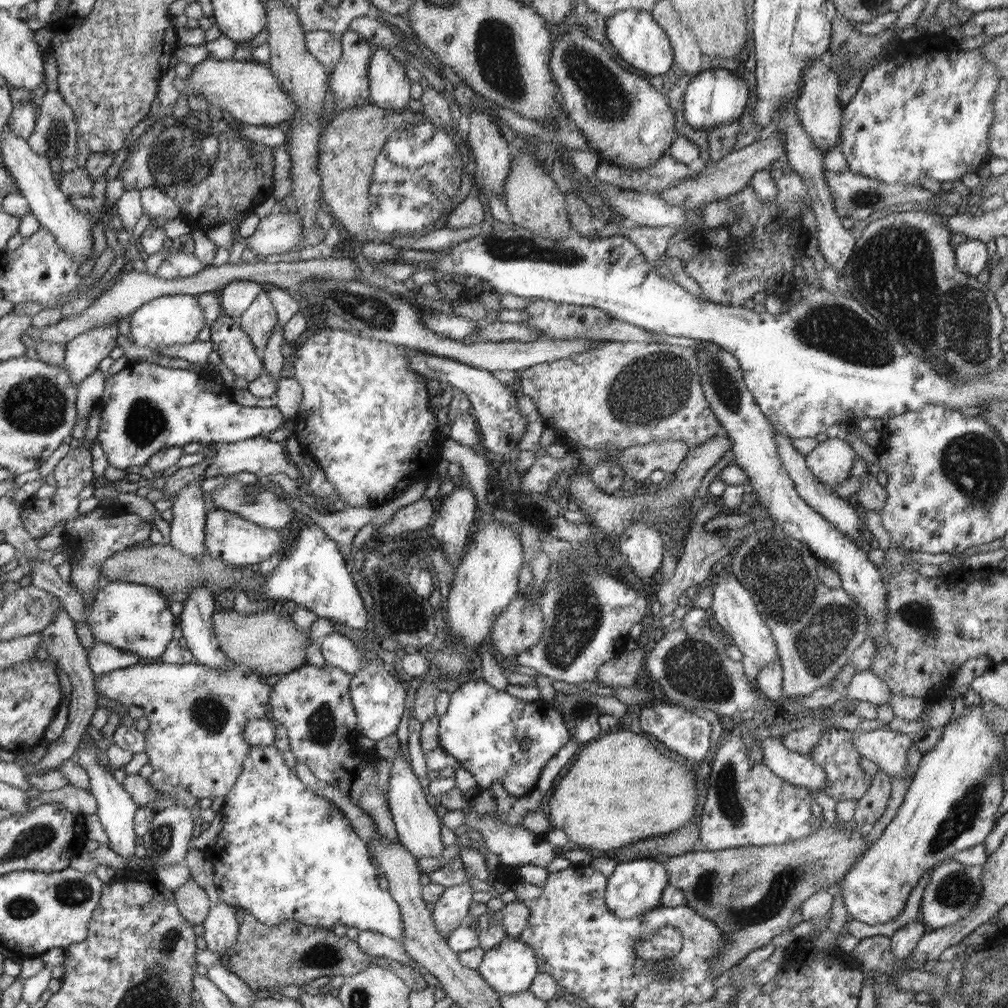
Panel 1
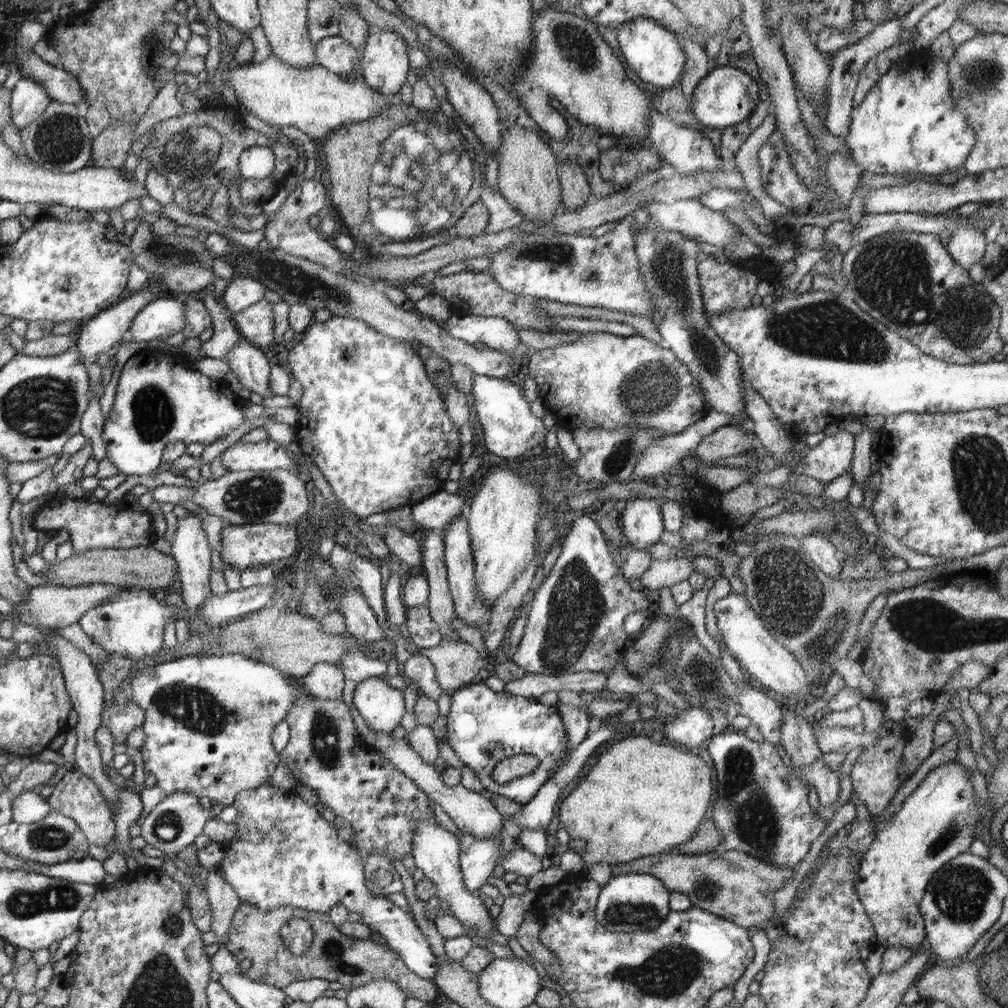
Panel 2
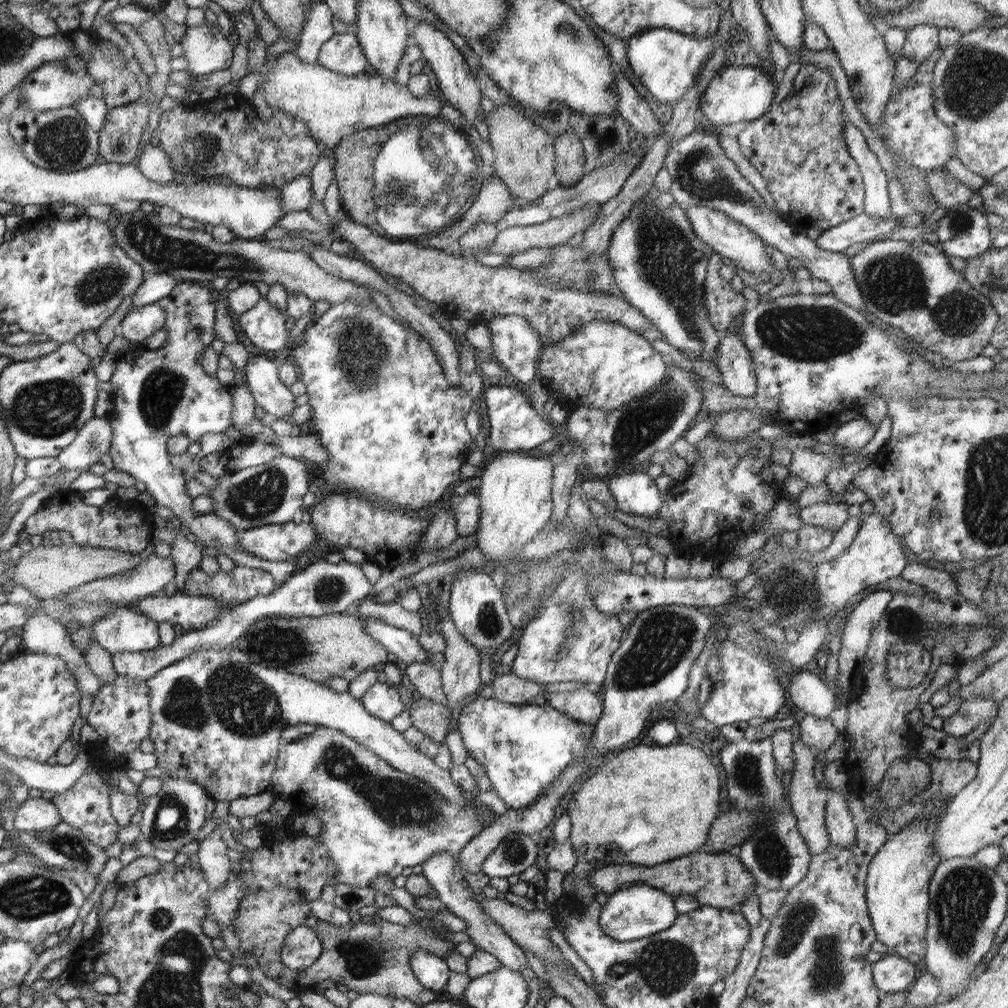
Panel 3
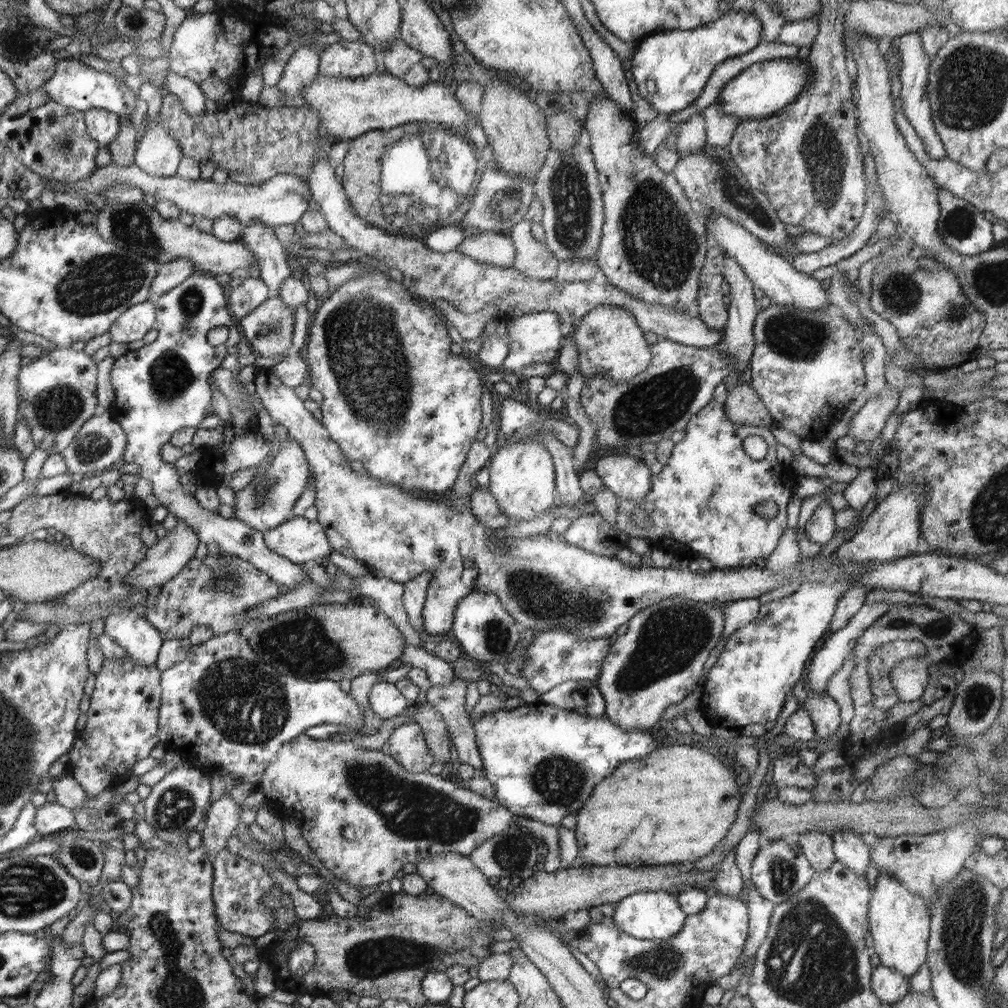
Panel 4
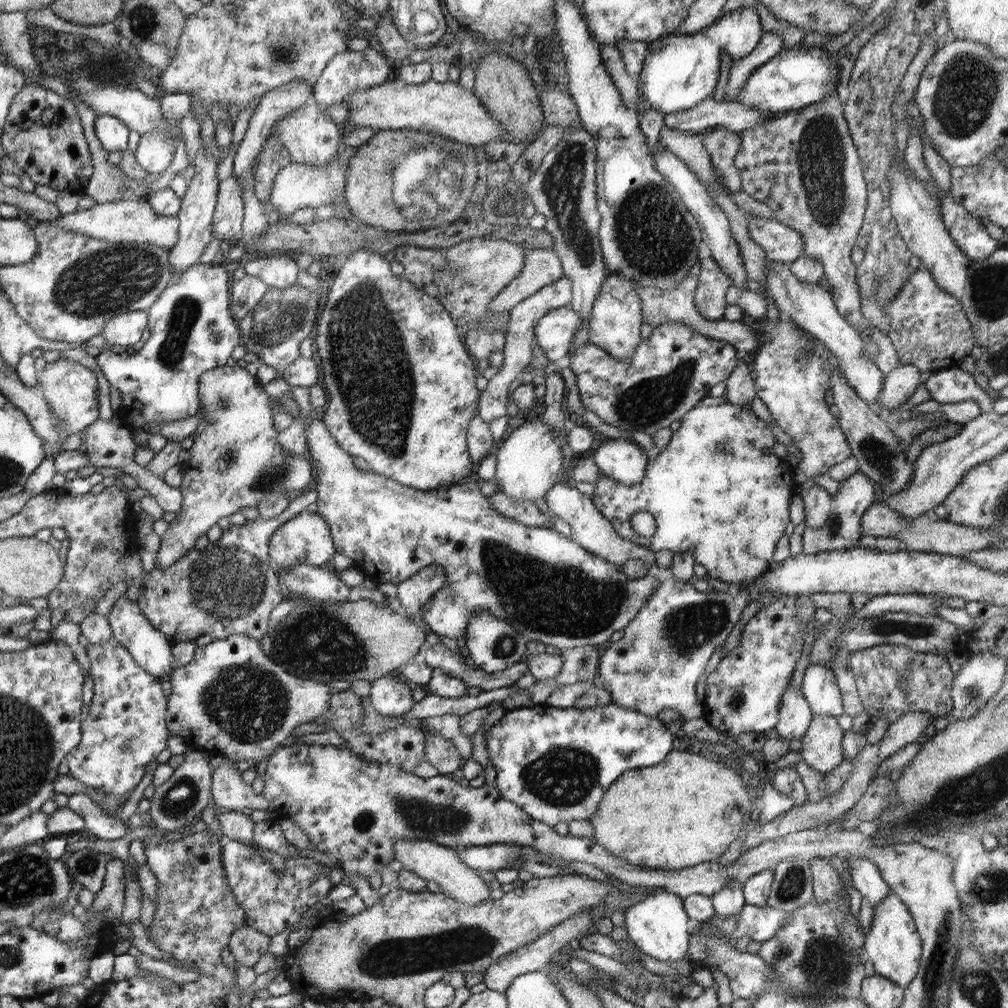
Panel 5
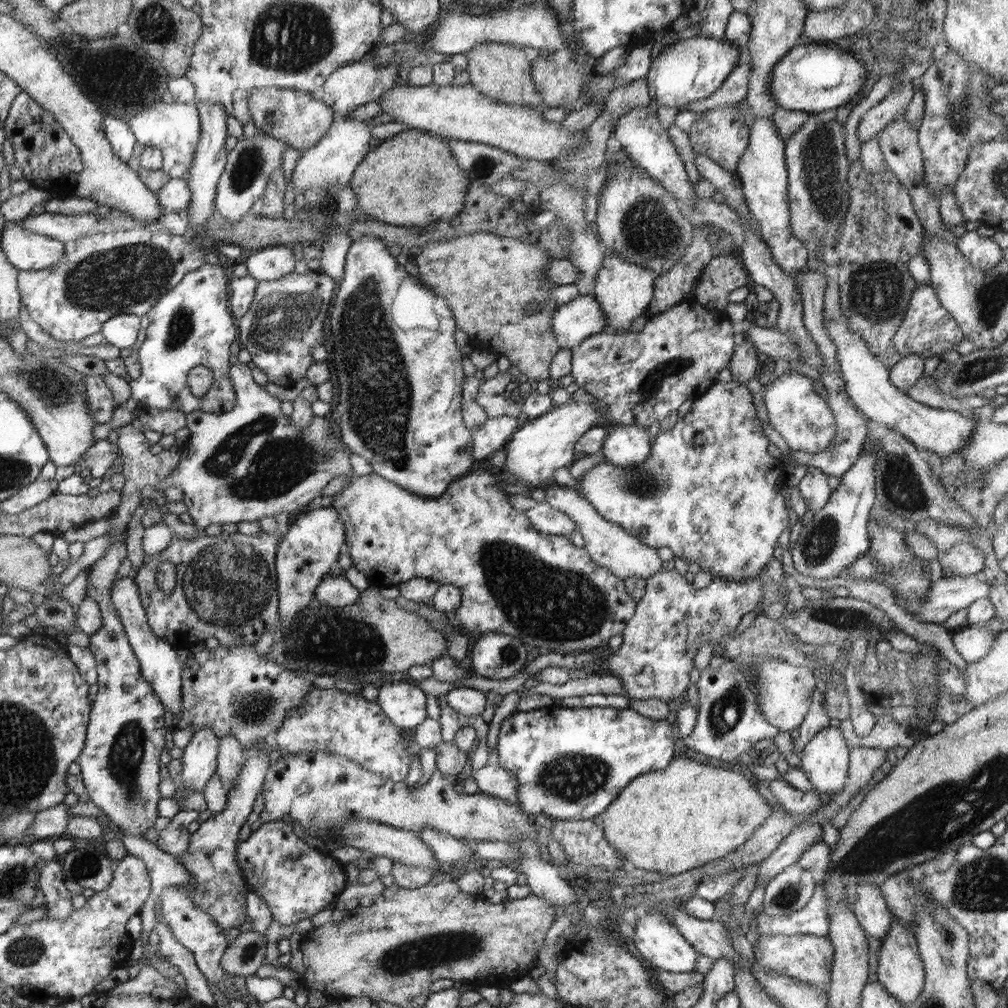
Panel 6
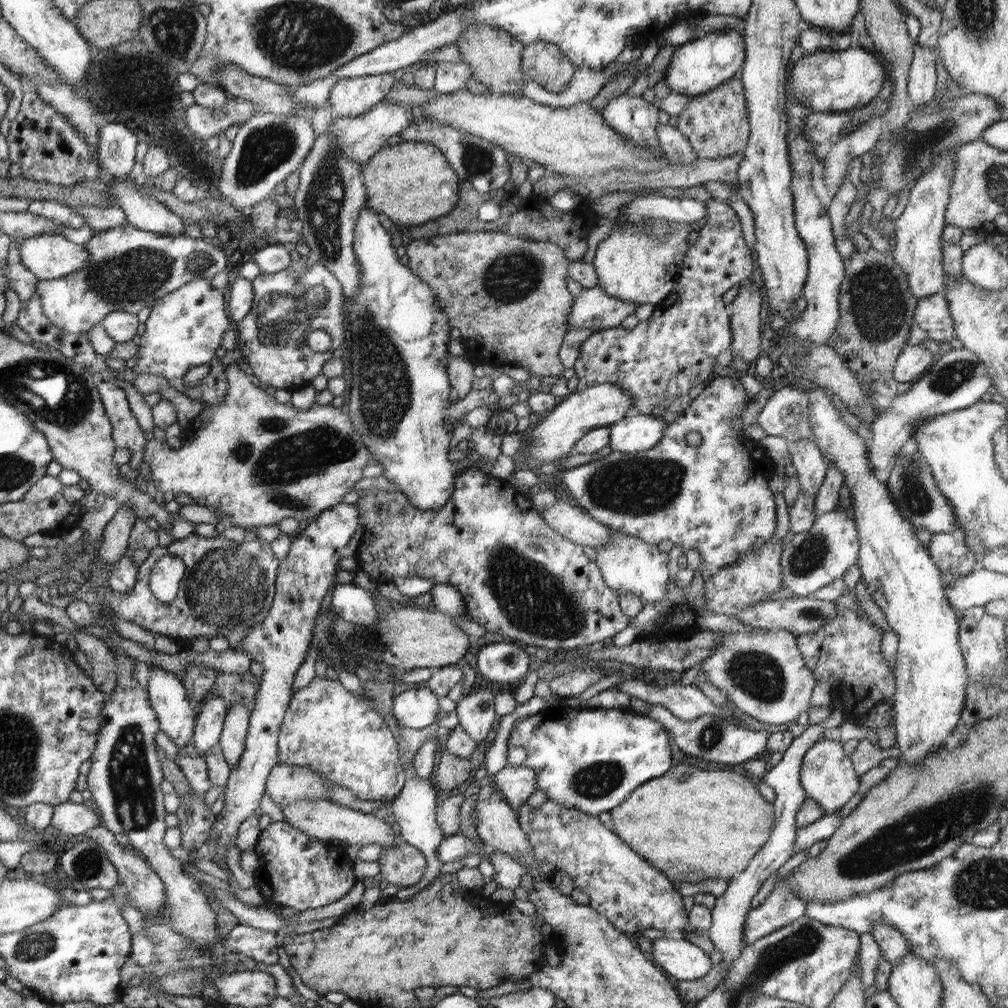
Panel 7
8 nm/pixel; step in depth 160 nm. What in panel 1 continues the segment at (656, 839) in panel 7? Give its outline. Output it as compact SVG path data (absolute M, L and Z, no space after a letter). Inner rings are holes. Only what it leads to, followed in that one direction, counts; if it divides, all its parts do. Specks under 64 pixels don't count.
M620 728L600 737L578 752L578 760L548 800L553 828L564 831L571 846L607 856L638 838L667 836L693 822L696 764L680 764L662 756L648 738L630 730Z

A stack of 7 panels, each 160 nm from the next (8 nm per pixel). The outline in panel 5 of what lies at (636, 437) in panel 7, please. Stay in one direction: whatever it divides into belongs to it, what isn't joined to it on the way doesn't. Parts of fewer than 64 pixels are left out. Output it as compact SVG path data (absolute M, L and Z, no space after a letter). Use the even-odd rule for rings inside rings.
M608 439L594 452L594 463L600 473L624 486L640 483L646 475L646 451L634 441Z

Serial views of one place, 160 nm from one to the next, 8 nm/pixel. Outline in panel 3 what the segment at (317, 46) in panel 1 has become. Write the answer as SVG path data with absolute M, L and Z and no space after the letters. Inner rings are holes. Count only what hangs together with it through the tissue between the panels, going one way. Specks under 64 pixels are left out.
M356 32L335 33L319 53L318 63L346 76L369 70L368 60L357 42Z

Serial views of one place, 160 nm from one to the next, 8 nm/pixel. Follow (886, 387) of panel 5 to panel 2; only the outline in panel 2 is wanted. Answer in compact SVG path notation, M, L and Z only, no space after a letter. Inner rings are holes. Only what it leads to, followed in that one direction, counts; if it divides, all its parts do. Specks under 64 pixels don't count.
M840 429L805 451L797 470L826 484L846 474L852 466L855 436Z

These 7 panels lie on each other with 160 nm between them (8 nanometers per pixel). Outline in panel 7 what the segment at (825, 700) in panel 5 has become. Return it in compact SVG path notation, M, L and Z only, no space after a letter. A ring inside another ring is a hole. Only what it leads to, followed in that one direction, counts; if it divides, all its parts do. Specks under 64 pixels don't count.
M835 711L828 719L818 724L810 725L800 734L798 738L788 744L787 749L783 753L782 759L776 766L770 767L765 774L764 781L768 786L774 789L776 799L774 800L775 821L770 838L760 847L760 850L754 855L754 858L747 864L747 867L736 874L736 876L727 882L726 890L722 896L716 899L715 905L711 909L711 925L707 928L706 934L714 947L722 953L722 965L726 970L732 969L732 965L738 961L744 945L745 920L750 912L751 900L758 894L758 890L765 880L770 878L770 874L774 874L780 866L782 866L790 857L794 855L794 841L796 840L797 824L795 821L800 805L806 800L807 794L805 788L801 785L801 764L803 756L818 743L818 739L822 737L822 733L829 728L834 728L843 720L843 714Z

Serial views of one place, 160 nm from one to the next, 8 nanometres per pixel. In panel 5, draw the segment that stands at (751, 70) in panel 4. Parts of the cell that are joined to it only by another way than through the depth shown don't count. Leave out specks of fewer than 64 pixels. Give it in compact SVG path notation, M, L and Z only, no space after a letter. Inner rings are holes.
M796 46L783 49L770 62L750 73L735 100L764 115L795 112L826 98L839 84L838 71L838 67L832 64L828 51L823 48Z

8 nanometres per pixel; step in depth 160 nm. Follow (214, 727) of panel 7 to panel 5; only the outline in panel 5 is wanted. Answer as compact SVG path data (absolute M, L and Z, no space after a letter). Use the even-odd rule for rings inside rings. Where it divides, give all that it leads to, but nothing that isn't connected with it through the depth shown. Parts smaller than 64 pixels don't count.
M187 746L186 759L177 769L173 770L171 777L164 784L155 788L151 797L151 805L147 810L151 823L166 831L174 831L180 825L186 825L200 816L202 809L210 802L212 767L208 761L214 756L210 752Z

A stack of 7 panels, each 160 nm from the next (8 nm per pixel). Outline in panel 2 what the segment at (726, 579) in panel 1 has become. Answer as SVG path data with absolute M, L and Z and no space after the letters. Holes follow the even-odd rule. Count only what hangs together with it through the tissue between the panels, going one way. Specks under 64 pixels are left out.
M729 593L724 599L714 604L717 625L730 652L736 660L752 675L758 684L762 684L770 691L784 693L788 696L796 695L805 700L809 694L818 694L821 687L814 688L807 679L802 665L796 657L774 638L773 634L764 626L762 619L750 607L746 595Z

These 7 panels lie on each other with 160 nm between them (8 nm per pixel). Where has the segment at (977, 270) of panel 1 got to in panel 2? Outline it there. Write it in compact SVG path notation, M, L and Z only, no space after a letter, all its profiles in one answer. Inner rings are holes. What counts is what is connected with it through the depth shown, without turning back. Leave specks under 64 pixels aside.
M959 228L953 233L948 244L947 251L956 264L968 270L977 262L982 262L984 250L986 250L985 233L980 228Z

